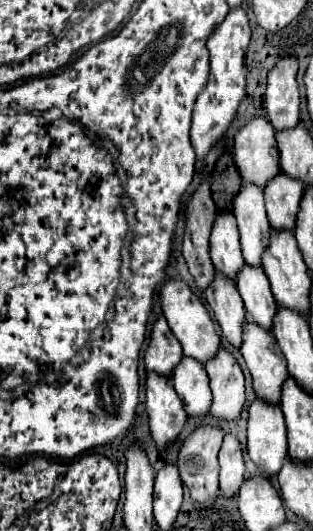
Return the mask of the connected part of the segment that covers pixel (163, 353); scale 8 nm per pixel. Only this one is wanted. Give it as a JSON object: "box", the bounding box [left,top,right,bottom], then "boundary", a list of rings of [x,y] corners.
{"box":[143,316,183,376],"boundary":[[[159,316],[153,322],[151,342],[149,342],[145,356],[143,356],[147,370],[153,370],[153,372],[163,374],[163,376],[171,376],[171,372],[179,364],[181,356],[183,356],[183,352],[181,352],[179,340],[169,330],[165,318]]]}

